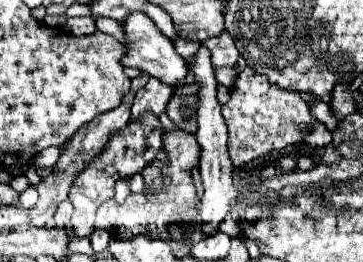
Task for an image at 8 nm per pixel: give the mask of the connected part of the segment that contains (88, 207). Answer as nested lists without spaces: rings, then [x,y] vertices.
[[[144,114],[140,122],[126,124],[118,132],[112,134],[106,148],[92,158],[90,166],[76,176],[74,184],[70,186],[70,202],[74,204],[74,216],[70,220],[72,230],[78,236],[90,236],[96,228],[94,224],[94,212],[96,208],[114,196],[114,184],[122,176],[134,176],[136,172],[142,172],[144,166],[152,164],[154,160],[166,160],[166,154],[162,152],[162,126],[158,122],[158,116]]]

